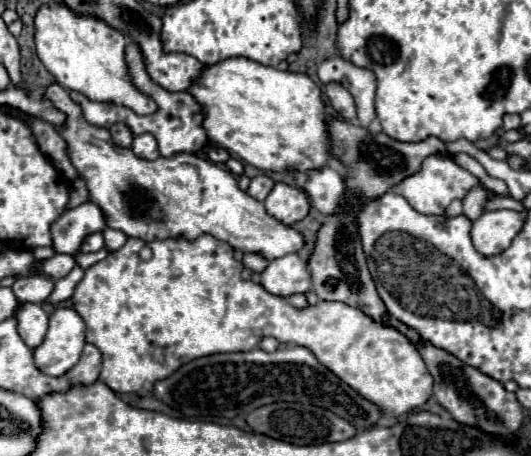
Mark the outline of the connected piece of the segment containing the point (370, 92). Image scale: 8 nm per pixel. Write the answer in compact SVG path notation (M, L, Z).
M342 56L328 58L318 68L318 78L328 82L340 82L356 100L358 108L358 124L368 126L370 120L376 116L374 110L374 96L376 96L376 78L374 72L368 68L354 66L346 62Z

